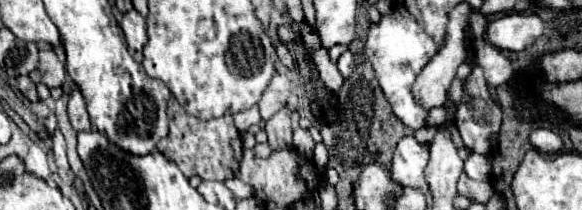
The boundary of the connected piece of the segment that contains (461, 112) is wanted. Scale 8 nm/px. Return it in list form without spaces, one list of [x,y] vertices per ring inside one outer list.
[[[474,66],[472,72],[470,72],[470,76],[464,80],[464,94],[462,94],[462,102],[456,108],[454,122],[456,122],[456,128],[458,128],[460,136],[462,136],[462,140],[464,140],[464,146],[468,150],[478,152],[478,154],[488,154],[488,152],[494,150],[494,144],[490,142],[490,134],[500,130],[502,110],[490,98],[488,86],[486,86],[486,80],[484,80],[484,74],[482,74],[480,66]]]

